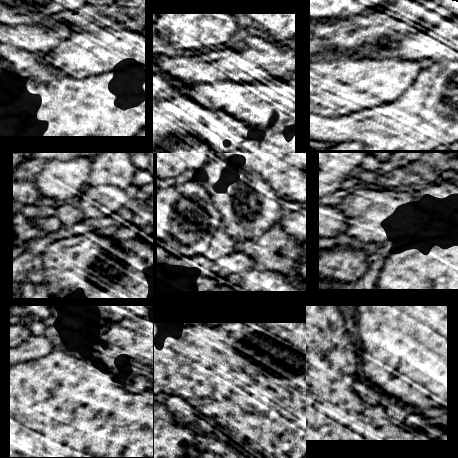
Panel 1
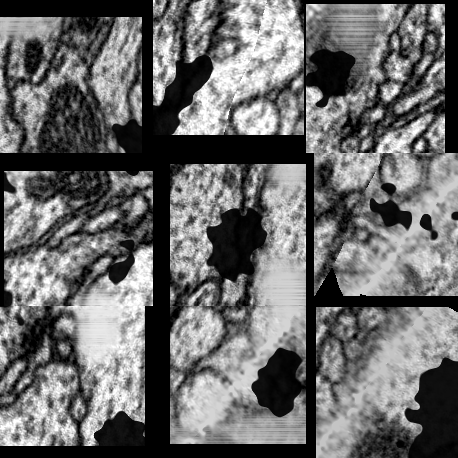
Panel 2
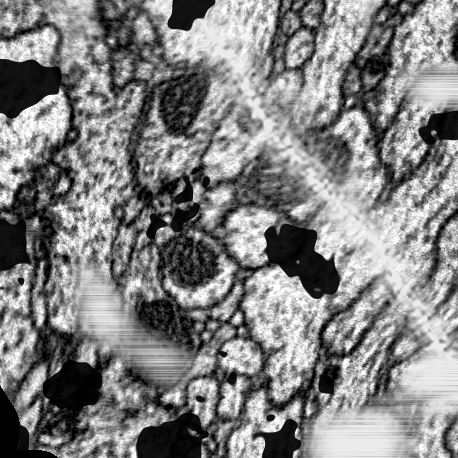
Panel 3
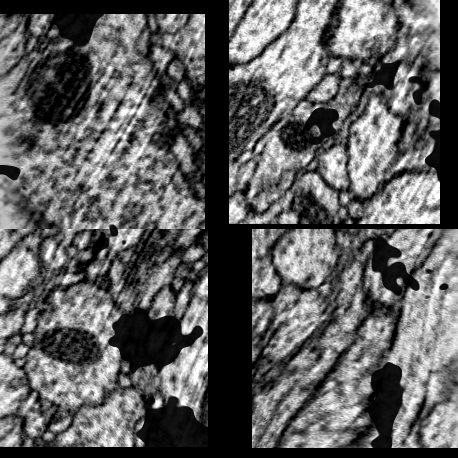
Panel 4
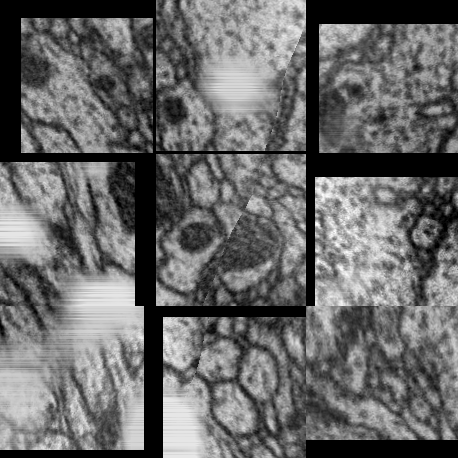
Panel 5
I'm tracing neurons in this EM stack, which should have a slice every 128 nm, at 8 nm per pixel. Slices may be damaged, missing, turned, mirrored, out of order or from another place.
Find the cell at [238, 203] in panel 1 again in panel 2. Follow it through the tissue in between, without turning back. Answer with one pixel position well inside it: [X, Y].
[194, 332]

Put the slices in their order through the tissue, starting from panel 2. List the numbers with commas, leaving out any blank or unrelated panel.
2, 3, 5, 1, 4

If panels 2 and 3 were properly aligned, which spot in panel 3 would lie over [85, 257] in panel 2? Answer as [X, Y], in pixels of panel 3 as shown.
[92, 130]

